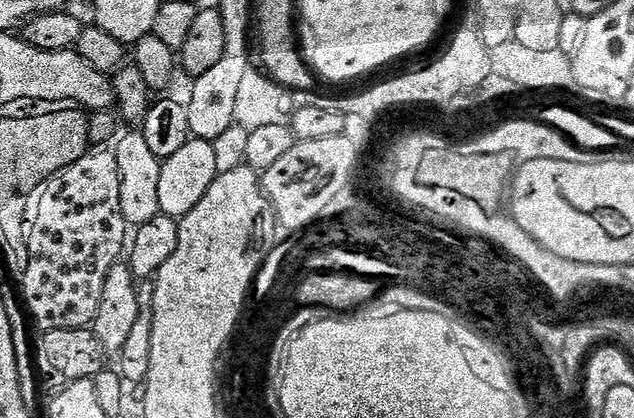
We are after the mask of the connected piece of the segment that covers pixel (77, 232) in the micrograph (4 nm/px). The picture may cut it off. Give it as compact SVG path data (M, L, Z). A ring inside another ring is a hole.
M92 148L88 153L82 155L74 164L62 168L62 172L54 172L32 195L30 203L30 217L26 222L26 237L28 240L28 267L26 272L19 279L20 286L24 289L24 302L28 305L28 310L32 313L32 318L36 321L37 331L57 330L66 328L67 330L87 330L93 325L98 316L98 308L102 304L102 288L106 288L106 276L110 276L110 268L114 268L116 262L121 261L126 250L124 237L129 237L130 227L128 221L122 216L122 172L118 172L118 160L115 149L112 148Z

